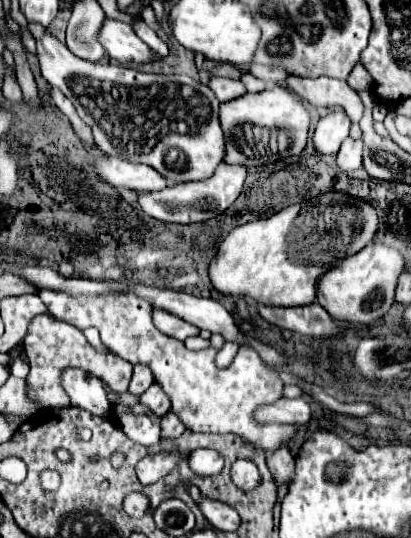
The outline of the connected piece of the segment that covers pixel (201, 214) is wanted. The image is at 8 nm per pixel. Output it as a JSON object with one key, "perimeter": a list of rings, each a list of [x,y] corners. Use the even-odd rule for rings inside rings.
{"perimeter":[[[222,163],[206,181],[186,181],[184,185],[168,185],[162,191],[138,193],[138,205],[146,215],[164,223],[198,223],[226,211],[240,195],[244,179],[246,169],[242,165]]]}

